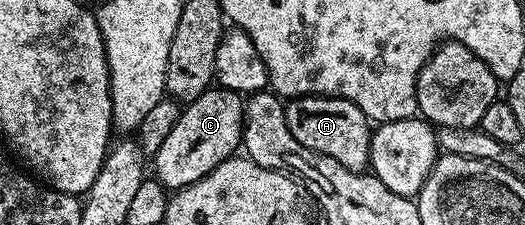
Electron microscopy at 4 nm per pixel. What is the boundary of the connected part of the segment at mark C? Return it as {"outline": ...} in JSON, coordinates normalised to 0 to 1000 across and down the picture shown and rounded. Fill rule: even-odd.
{"outline":[[[419,382],[398,391],[347,476],[341,542],[333,542],[326,596],[310,613],[310,649],[303,649],[299,680],[288,698],[290,778],[318,844],[379,809],[379,791],[402,773],[410,738],[461,653],[465,596],[467,444],[461,413]]]}

